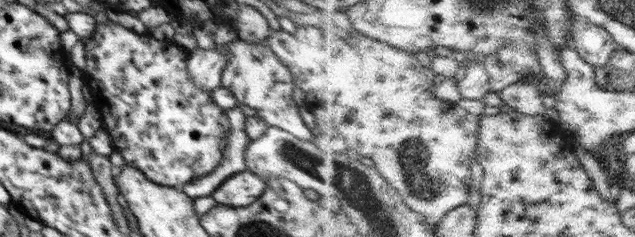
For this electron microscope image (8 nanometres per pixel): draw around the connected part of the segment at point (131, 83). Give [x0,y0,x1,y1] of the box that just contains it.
[83,20,231,188]

